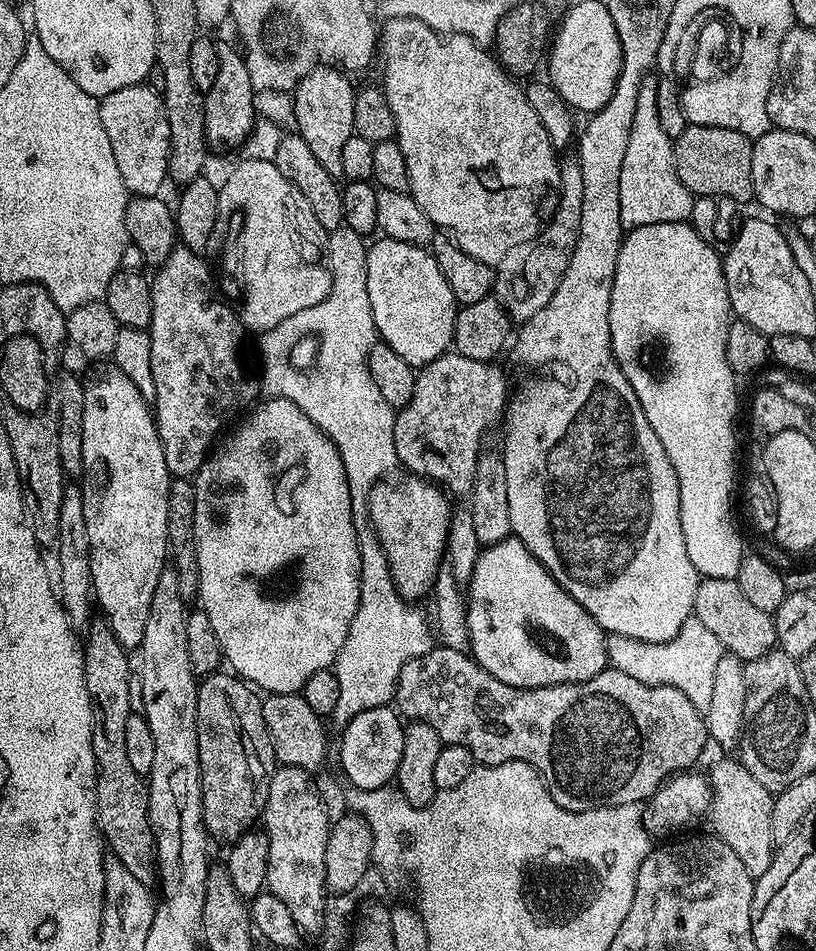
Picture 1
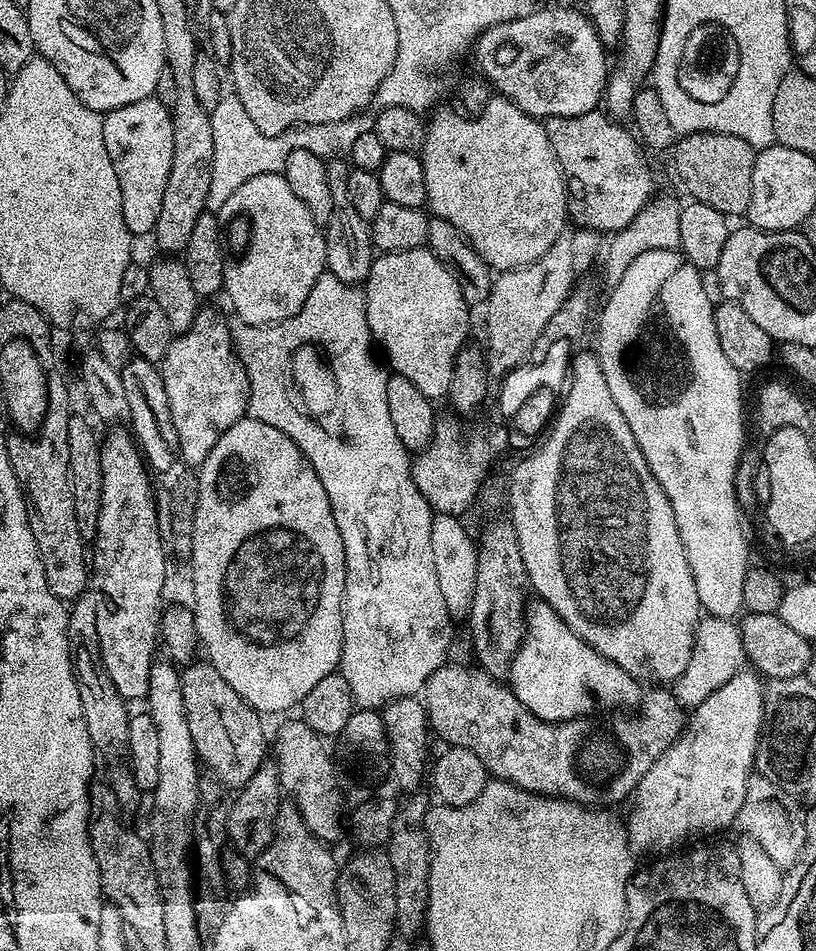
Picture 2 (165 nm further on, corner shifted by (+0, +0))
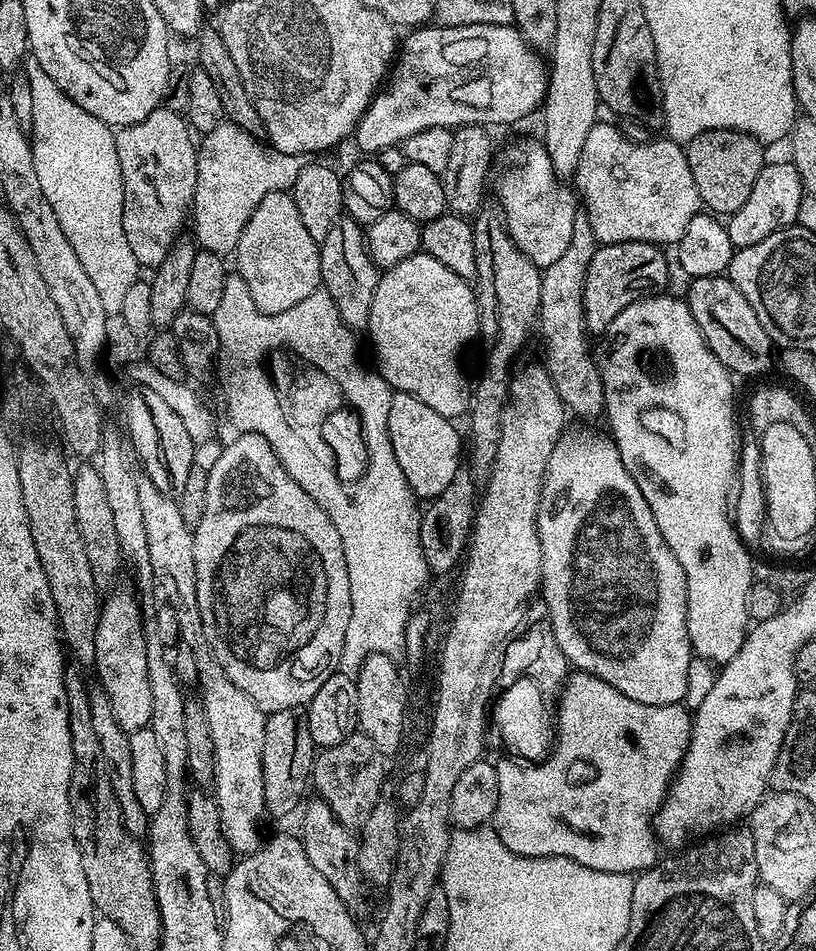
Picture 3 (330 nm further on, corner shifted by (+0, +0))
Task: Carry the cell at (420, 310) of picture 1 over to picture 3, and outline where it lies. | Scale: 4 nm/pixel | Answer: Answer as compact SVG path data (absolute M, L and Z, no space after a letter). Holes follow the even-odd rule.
M417 254L398 262L398 266L387 269L381 275L374 290L374 302L370 306L367 335L372 335L372 348L376 351L376 364L380 376L397 392L414 394L426 402L430 410L442 414L447 420L463 417L472 402L473 385L468 384L464 364L460 355L464 347L477 339L480 331L480 308L476 304L476 293L469 281L458 278L438 258Z

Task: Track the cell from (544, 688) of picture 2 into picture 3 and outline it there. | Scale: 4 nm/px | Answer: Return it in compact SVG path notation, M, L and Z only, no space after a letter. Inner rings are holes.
M573 671L571 675L572 677L565 682L564 689L560 692L560 709L554 712L554 747L550 755L539 762L521 762L516 758L505 758L506 760L496 764L498 806L490 821L491 827L506 846L506 850L514 850L514 854L565 856L582 866L590 866L590 870L602 870L603 872L627 872L629 874L645 872L647 868L652 868L658 863L658 855L656 856L658 841L654 827L656 811L662 806L668 793L668 786L680 768L680 763L684 761L684 755L692 737L692 716L683 703L650 706L642 702L634 702L634 698L626 698L626 694L614 690L614 686L610 686L608 682L602 682L602 678L594 678L590 674L578 671Z

